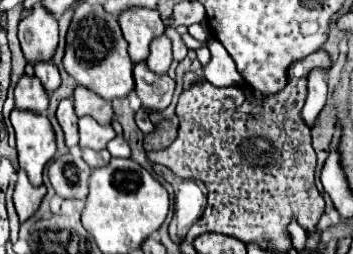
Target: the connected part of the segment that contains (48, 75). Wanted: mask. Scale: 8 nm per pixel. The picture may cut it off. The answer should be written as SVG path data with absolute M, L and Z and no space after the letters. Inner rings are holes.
M47 60L47 62L41 62L41 64L35 64L35 76L43 82L43 86L47 88L47 92L57 90L59 84L61 84L59 70L57 70L57 66L53 64L53 60Z

